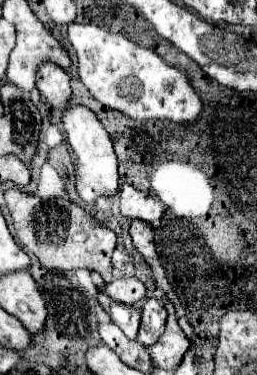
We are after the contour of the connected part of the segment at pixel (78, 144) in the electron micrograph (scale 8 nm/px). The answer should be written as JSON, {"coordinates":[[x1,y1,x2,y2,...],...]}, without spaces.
{"coordinates":[[67,106,63,110,63,128,67,132,67,142,73,148,73,152,79,158,79,168,77,168,77,190,79,196,93,204,97,198,115,194,119,184,119,174,117,174,117,156,113,152,113,144,97,116,85,108,85,106]]}

